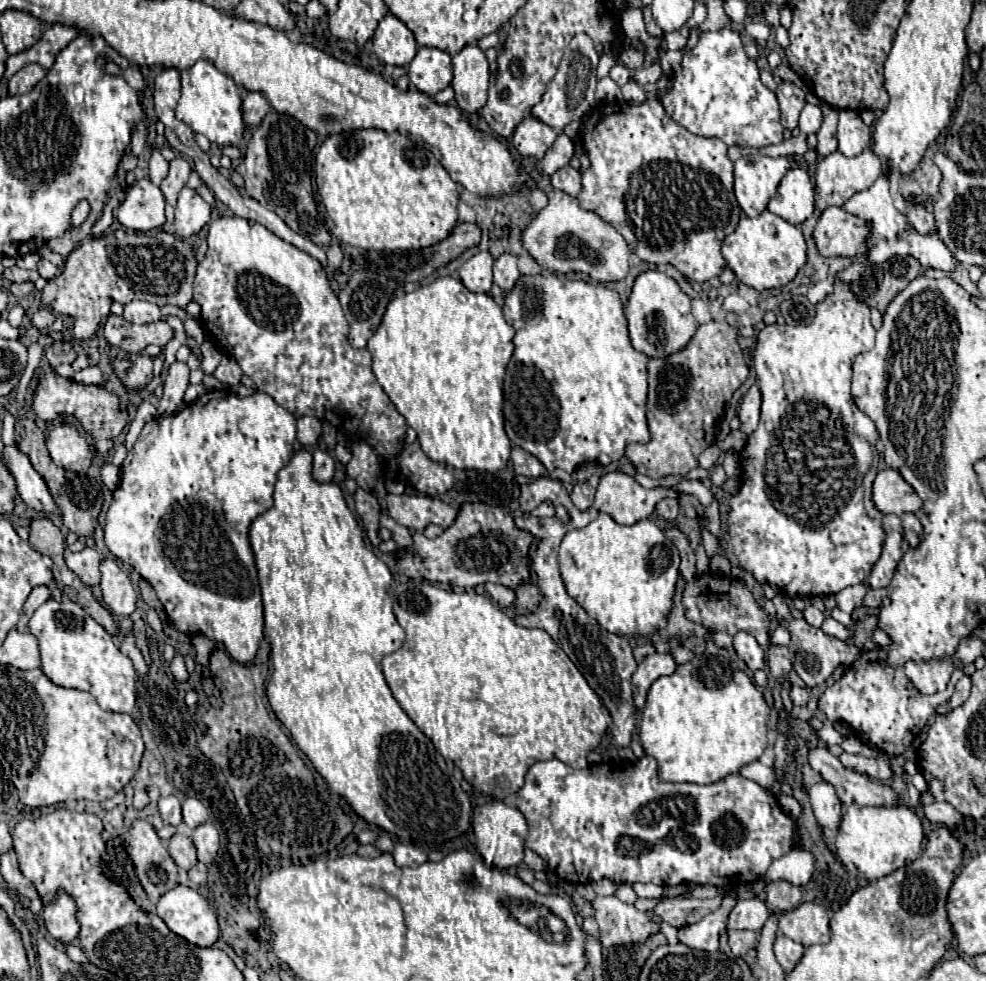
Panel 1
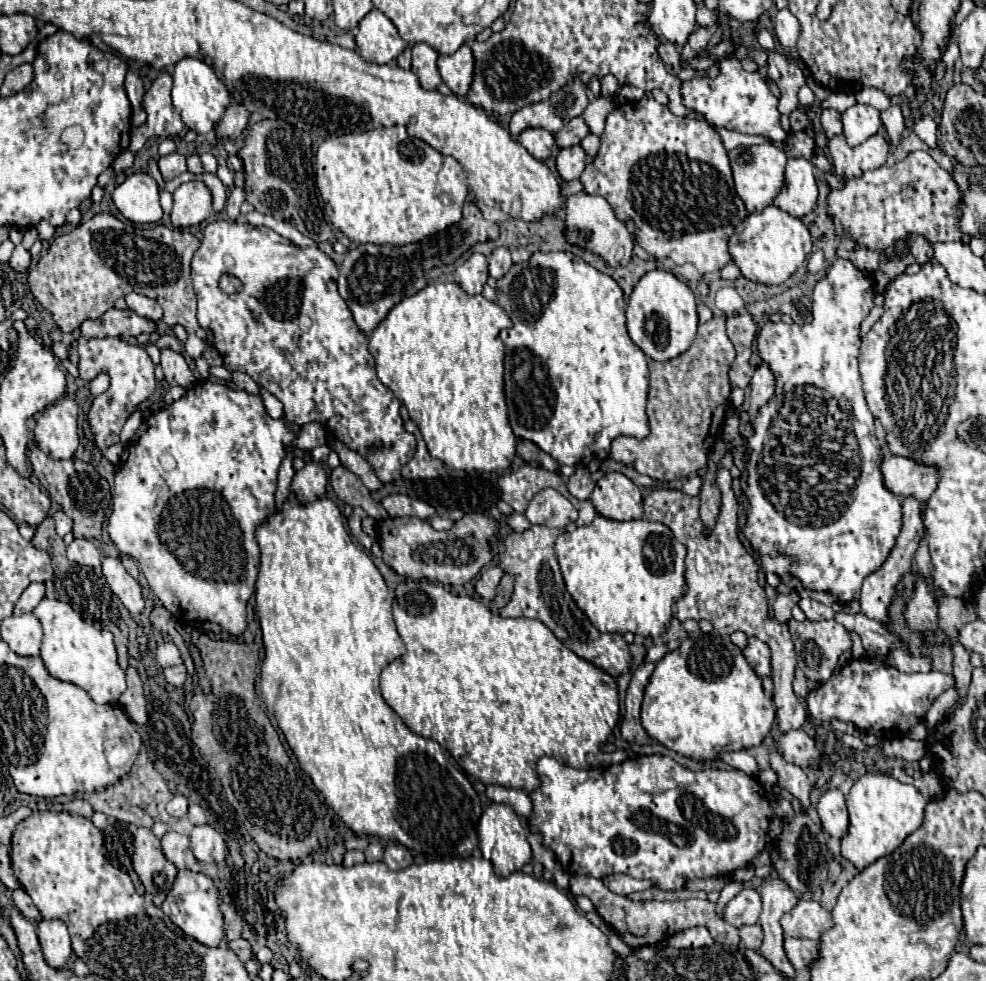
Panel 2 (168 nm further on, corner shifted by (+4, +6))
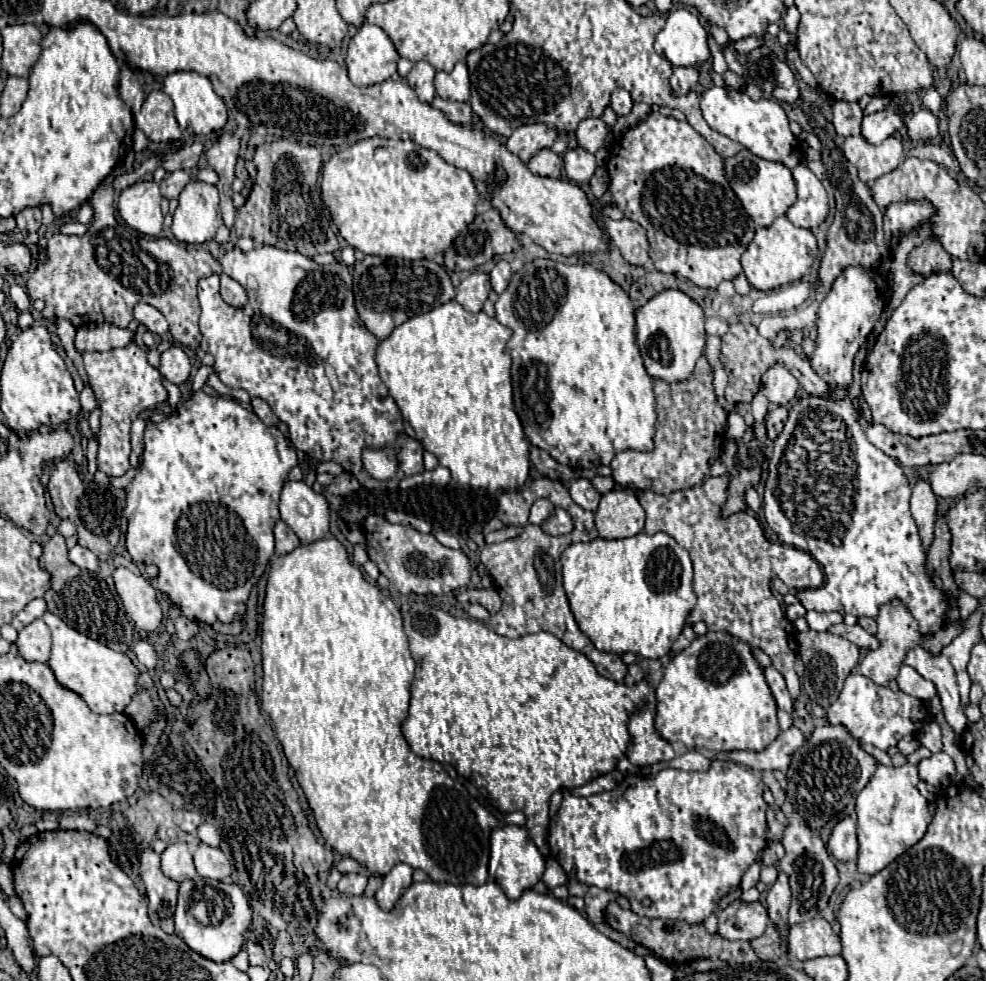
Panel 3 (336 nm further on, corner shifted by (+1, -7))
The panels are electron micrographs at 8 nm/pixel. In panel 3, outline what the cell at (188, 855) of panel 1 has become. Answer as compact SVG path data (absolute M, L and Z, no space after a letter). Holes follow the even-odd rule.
M176 842L170 844L162 852L162 872L170 876L176 882L184 882L188 878L196 878L196 870L192 864L192 854L188 850L186 842Z

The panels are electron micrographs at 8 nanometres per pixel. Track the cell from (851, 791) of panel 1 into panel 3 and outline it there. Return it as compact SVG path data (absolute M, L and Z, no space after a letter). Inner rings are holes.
M788 728L784 732L778 734L778 738L764 748L762 752L730 752L730 760L748 766L752 770L782 770L786 772L794 752L798 752L798 748L802 748L804 744L804 736L800 734L798 728Z

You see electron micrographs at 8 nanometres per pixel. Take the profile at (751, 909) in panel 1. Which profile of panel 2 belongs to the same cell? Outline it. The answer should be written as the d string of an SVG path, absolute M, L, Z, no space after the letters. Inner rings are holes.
M747 887L741 893L737 893L723 909L723 919L731 923L733 927L743 925L755 925L761 911L761 897L755 889Z

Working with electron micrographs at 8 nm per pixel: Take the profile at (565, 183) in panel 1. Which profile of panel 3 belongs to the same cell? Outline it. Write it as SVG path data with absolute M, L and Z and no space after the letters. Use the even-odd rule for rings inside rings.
M584 148L568 150L564 154L564 170L566 170L566 176L572 182L586 184L590 180L590 176L594 174L594 170L596 170L594 156L590 152L586 152Z

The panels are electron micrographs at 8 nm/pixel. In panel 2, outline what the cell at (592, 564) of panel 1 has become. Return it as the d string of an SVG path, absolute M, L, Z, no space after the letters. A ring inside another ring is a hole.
M597 515L591 525L577 527L571 533L569 531L561 533L559 539L555 541L554 549L569 595L599 631L603 633L631 631L643 637L659 637L667 631L669 621L673 617L673 605L679 599L679 595L687 591L687 583L683 579L687 549L673 537L667 525L651 523L647 519L619 523Z

